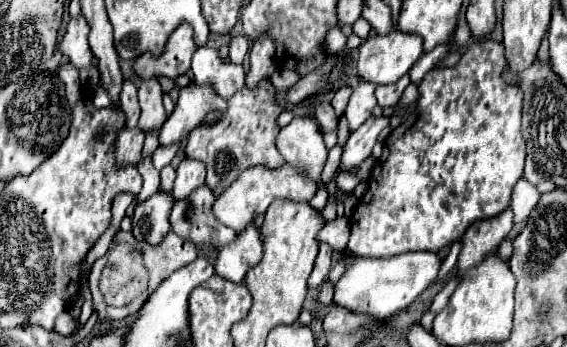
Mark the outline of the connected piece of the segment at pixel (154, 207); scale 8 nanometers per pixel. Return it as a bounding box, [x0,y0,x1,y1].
[133,193,173,245]

